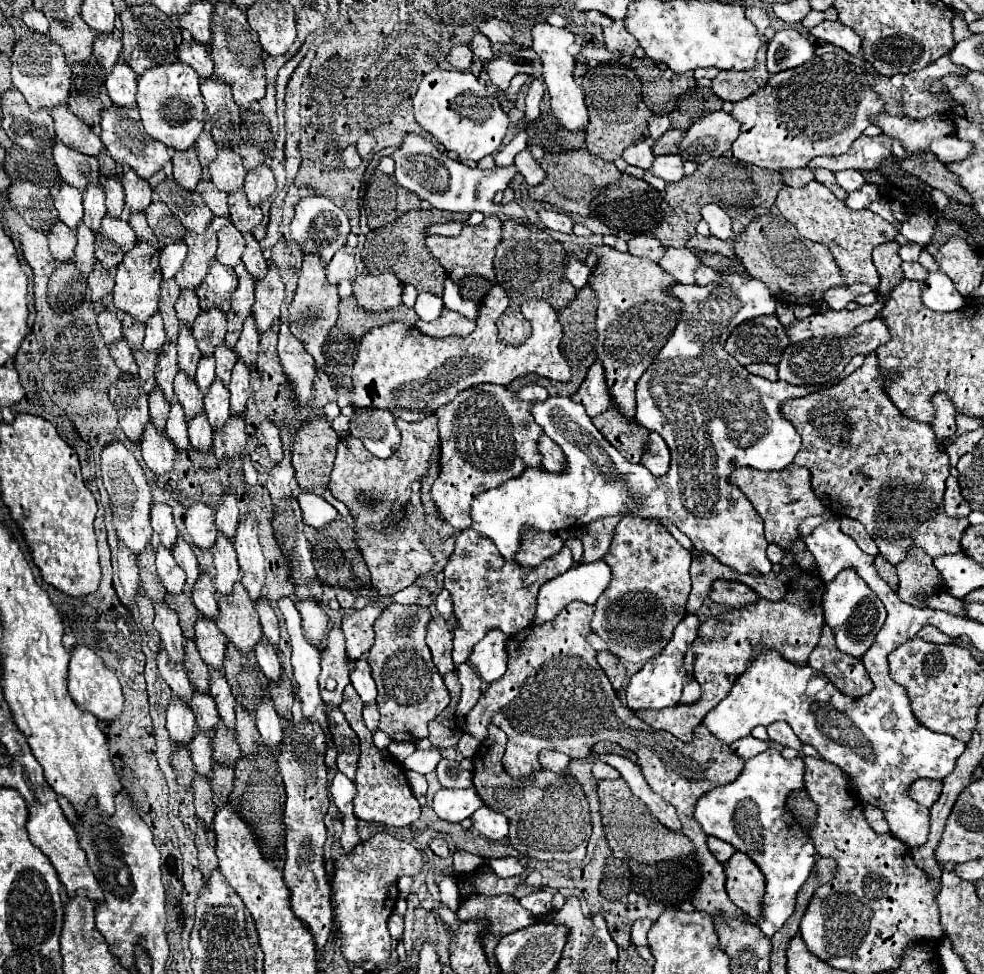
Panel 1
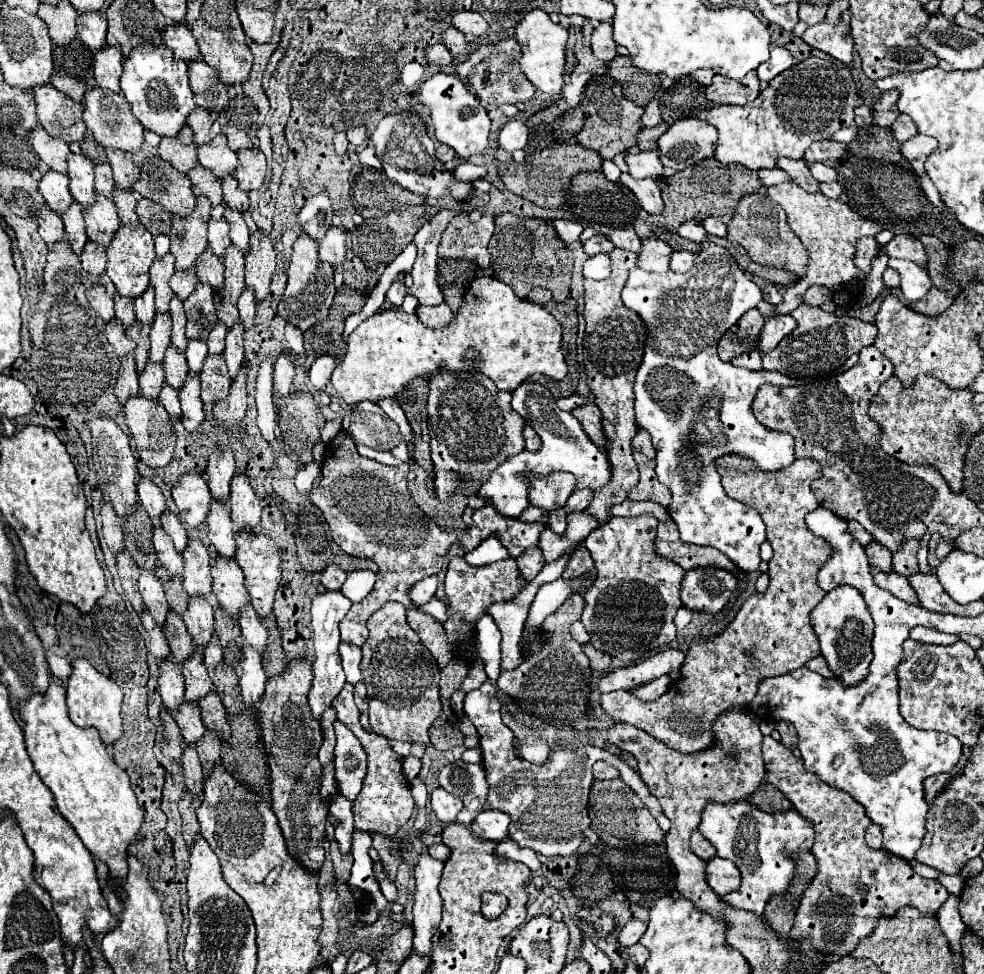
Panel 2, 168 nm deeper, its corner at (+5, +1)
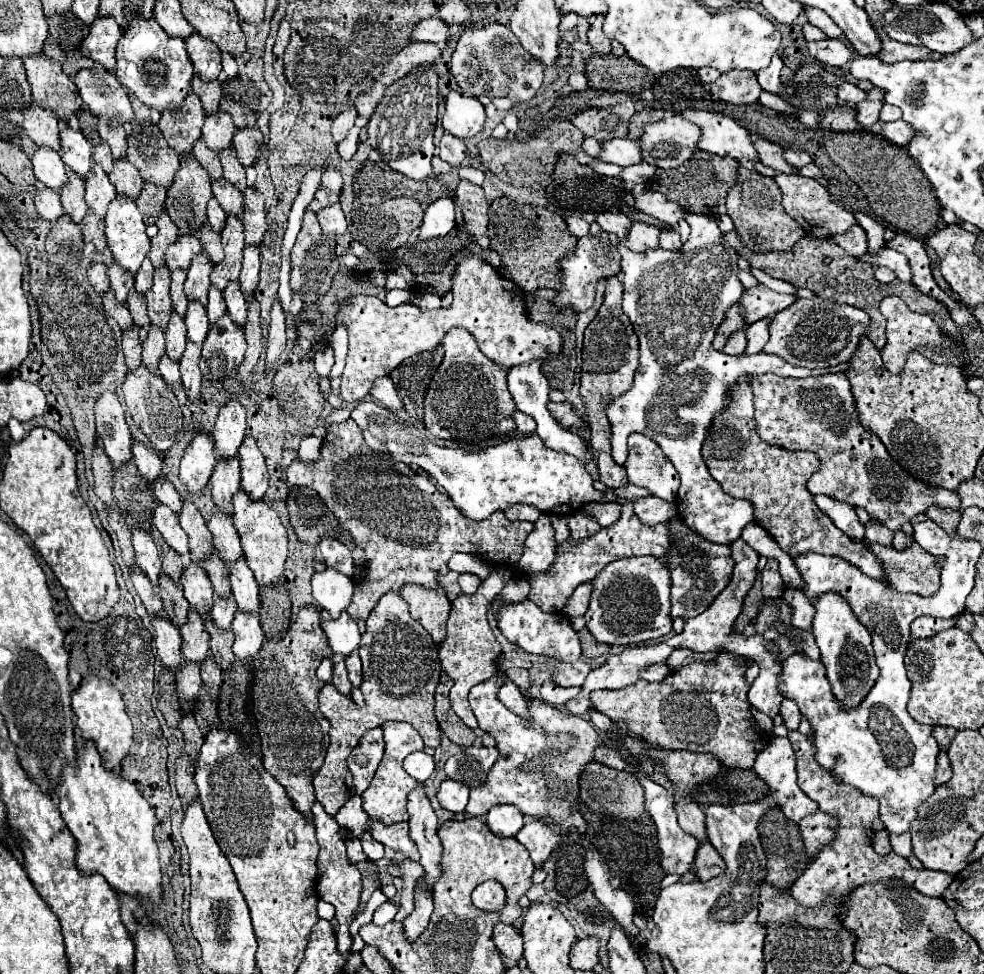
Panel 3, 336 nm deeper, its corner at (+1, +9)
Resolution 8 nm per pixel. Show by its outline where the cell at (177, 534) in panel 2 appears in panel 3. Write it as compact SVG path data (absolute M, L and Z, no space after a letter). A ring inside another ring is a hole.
M158 477L158 479L152 483L152 487L154 487L154 495L158 497L160 503L168 505L170 509L174 509L174 513L180 513L182 499L180 499L180 495L176 493L176 489L174 489L174 485L172 485L170 481Z

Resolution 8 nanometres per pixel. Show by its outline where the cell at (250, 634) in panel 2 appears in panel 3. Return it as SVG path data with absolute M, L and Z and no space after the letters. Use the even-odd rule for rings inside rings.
M240 557L230 565L230 585L232 585L232 595L238 601L240 611L258 611L260 599L258 599L258 583L246 565L246 557Z

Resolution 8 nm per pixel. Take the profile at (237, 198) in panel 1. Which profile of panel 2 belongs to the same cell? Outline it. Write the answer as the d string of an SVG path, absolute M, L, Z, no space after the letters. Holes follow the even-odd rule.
M226 177L222 179L222 187L224 187L224 203L238 211L238 213L246 213L250 209L250 201L248 201L248 195L238 187L236 179L234 177Z

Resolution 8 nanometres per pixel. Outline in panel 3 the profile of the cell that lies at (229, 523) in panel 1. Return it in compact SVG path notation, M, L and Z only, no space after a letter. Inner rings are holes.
M230 399L220 407L212 431L218 455L234 457L238 453L238 447L242 445L244 433L246 433L246 409L238 401Z

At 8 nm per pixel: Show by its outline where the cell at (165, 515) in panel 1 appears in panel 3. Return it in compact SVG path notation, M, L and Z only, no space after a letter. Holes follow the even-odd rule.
M134 439L132 455L134 455L134 463L136 463L140 475L142 475L146 481L150 481L150 483L156 481L158 475L160 475L160 459L158 459L156 451L150 449L150 447L146 447L146 443Z

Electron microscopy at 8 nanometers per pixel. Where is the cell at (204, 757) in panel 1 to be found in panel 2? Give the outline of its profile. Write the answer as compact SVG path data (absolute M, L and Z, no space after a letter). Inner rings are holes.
M184 701L180 705L180 709L176 711L174 719L176 719L176 723L182 731L182 737L184 737L186 745L194 745L206 733L206 727L204 727L204 723L200 719L200 713L198 713L198 705L190 705L188 701Z

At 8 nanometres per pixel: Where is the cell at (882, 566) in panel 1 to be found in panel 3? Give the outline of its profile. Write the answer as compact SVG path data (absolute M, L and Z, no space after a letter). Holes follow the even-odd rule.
M868 521L864 525L864 529L866 529L866 537L864 537L866 543L880 543L886 547L892 545L892 531L886 525L882 525L878 521Z

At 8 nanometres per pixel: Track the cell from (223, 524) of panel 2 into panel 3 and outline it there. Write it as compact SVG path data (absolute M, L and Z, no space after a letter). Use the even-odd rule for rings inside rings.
M218 459L210 477L210 487L214 503L232 513L232 495L240 489L240 459Z

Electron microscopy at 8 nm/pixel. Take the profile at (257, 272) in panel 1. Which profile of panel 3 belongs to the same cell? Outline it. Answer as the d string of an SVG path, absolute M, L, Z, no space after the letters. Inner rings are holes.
M212 179L212 193L228 215L242 217L242 193L226 179Z

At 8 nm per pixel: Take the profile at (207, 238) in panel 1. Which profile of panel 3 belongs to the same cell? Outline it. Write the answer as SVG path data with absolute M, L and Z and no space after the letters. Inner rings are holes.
M184 153L180 169L166 189L164 203L164 209L178 225L178 233L196 233L206 223L206 201L210 197L210 175L190 153Z

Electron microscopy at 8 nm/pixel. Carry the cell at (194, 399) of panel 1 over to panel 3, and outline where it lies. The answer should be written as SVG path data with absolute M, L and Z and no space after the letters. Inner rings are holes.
M172 309L170 321L166 327L166 355L174 357L176 361L182 357L182 349L186 347L186 325L182 317Z

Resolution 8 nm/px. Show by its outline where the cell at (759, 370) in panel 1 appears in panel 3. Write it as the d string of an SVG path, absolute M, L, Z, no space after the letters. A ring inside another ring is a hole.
M738 331L738 333L730 335L730 339L726 341L722 353L726 353L726 355L742 355L744 349L746 349L746 335L744 335L744 331Z

